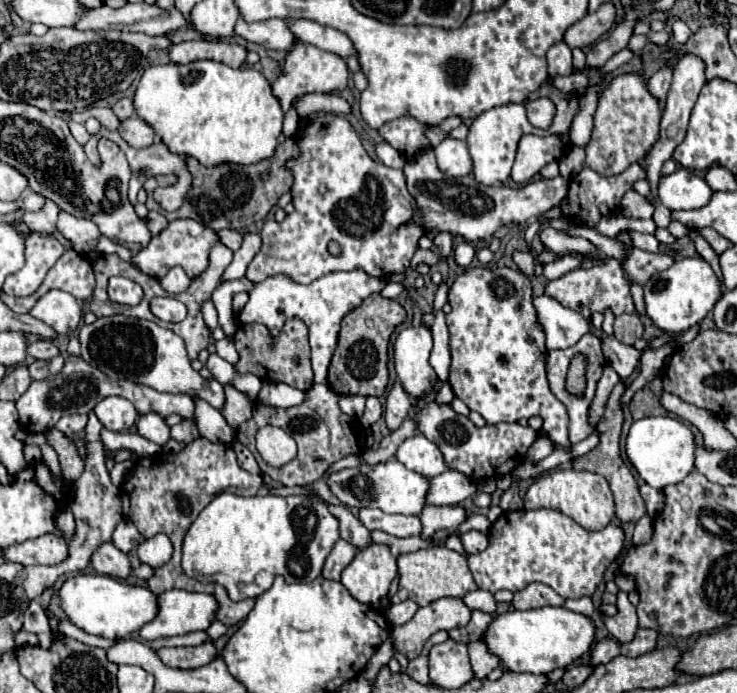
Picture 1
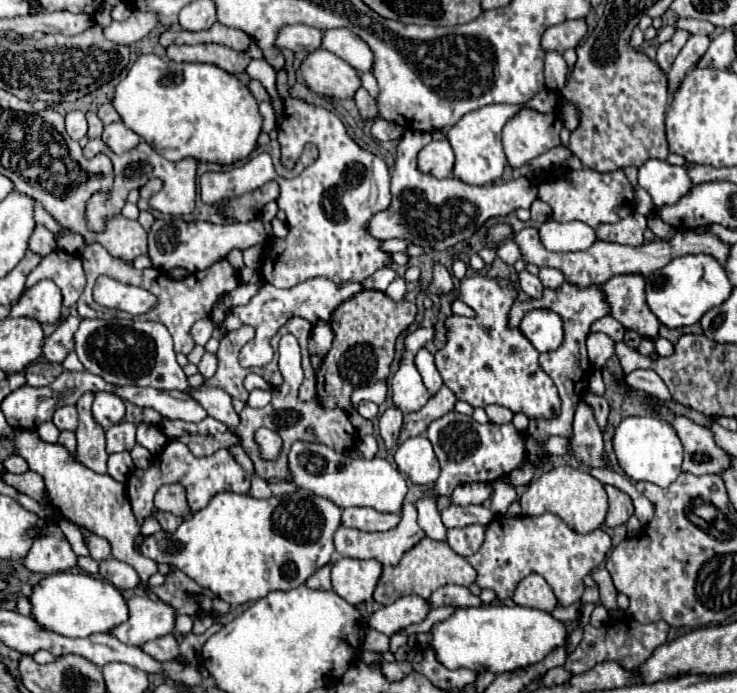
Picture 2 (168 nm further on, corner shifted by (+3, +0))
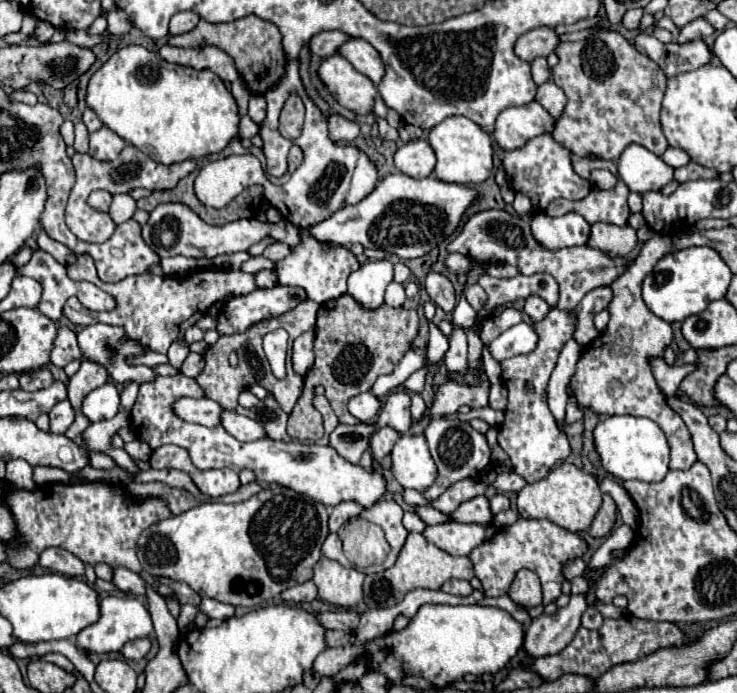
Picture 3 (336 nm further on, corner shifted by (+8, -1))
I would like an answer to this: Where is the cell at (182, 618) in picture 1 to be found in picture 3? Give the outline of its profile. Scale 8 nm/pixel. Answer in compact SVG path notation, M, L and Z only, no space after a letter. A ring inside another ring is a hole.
M115 595L103 597L99 603L99 611L101 611L99 619L77 633L77 639L75 639L77 649L97 653L97 655L113 653L113 651L119 651L127 641L149 637L153 633L151 615L149 615L147 607L143 605L143 601L139 601L135 597L115 597Z

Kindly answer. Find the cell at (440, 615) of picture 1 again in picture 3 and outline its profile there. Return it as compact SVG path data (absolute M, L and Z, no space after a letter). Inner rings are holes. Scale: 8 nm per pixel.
M449 579L441 589L445 593L451 593L451 595L471 595L473 593L471 583L463 581L463 579Z

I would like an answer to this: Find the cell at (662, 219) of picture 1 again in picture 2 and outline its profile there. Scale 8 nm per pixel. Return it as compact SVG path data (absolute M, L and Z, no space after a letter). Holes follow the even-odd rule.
M634 212L616 224L600 224L596 228L596 236L598 236L598 240L604 240L604 242L642 246L644 230L646 230L646 218Z

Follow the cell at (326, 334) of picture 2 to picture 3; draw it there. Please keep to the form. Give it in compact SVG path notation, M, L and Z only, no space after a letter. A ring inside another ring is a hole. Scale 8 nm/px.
M307 331L293 341L291 361L293 361L293 371L297 375L305 375L313 363L313 339L315 339L313 331Z

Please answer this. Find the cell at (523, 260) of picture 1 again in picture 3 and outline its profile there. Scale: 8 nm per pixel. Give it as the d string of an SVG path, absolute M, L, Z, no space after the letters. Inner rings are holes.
M531 297L531 299L525 299L525 307L523 307L523 311L531 317L531 321L533 323L537 323L537 321L541 321L541 319L545 319L545 315L551 311L551 307L541 299L541 297Z

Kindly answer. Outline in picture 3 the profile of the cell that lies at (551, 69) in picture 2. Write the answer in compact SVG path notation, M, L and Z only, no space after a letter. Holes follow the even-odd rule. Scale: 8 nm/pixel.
M539 57L539 59L533 59L533 61L531 61L531 75L533 75L533 81L535 81L537 85L541 85L541 83L549 81L551 71L549 71L547 61L545 61L543 57Z

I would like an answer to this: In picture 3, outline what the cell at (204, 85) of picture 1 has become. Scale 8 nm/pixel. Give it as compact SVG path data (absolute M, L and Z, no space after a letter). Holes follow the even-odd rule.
M127 45L115 51L107 59L107 63L89 79L85 101L87 107L91 107L95 115L103 121L103 125L115 131L123 141L131 143L133 147L163 165L219 153L233 137L237 137L239 129L239 113L235 99L213 71L197 71L193 67L167 63L157 53L147 51L141 45Z

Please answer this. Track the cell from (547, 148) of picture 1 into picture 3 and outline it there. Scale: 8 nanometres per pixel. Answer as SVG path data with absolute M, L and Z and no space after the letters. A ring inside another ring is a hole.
M531 101L521 107L503 109L495 121L493 137L499 147L515 149L541 133L553 131L553 123L555 119L551 113L541 107L541 103Z

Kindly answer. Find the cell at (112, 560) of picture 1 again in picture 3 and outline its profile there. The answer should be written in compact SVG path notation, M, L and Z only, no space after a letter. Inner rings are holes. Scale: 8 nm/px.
M117 567L115 575L113 575L113 583L119 591L123 591L127 595L133 595L133 597L143 597L145 595L145 581L139 573Z

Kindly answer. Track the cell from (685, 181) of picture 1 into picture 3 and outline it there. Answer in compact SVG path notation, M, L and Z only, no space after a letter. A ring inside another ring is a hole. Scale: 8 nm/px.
M637 143L627 145L617 159L617 177L635 193L661 191L671 175L673 167Z

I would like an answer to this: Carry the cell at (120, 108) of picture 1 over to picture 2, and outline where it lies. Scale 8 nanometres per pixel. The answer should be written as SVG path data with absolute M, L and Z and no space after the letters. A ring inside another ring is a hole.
M106 102L106 104L102 104L102 106L100 106L98 116L102 118L102 122L104 122L104 124L110 124L110 122L118 122L118 120L120 120L120 114L116 112L116 108L114 108L110 102Z

